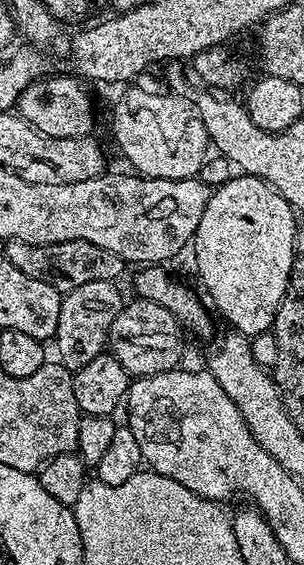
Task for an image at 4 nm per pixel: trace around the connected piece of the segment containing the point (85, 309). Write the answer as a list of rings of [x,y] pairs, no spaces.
[[[110,280],[86,282],[62,296],[53,346],[57,351],[58,362],[68,371],[80,371],[85,365],[89,365],[89,361],[104,352],[112,323],[123,306],[123,300],[115,286],[117,285]]]

